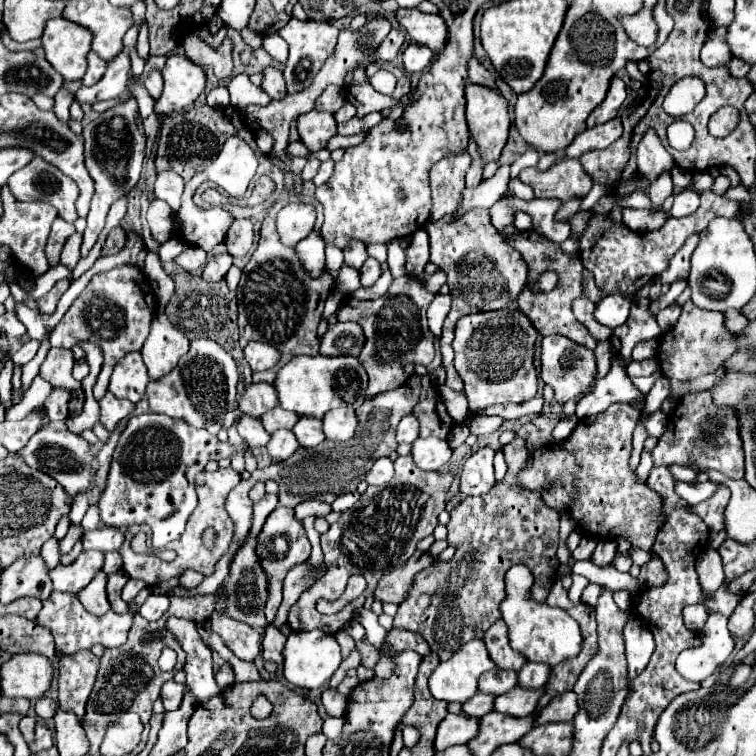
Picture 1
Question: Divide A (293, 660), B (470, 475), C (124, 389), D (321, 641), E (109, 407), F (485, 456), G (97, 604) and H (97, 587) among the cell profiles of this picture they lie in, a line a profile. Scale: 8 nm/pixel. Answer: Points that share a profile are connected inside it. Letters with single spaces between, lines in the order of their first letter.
A D
B F
C
E
G H

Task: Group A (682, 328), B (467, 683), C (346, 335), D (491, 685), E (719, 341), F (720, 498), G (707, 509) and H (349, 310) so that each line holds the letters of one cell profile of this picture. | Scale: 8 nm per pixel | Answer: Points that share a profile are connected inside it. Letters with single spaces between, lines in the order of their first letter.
A E
B
C
D
F G
H

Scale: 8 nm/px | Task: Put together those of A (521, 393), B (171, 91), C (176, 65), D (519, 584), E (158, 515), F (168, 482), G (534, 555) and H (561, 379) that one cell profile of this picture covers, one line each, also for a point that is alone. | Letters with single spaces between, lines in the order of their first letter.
A
B C
D
E F
G
H

